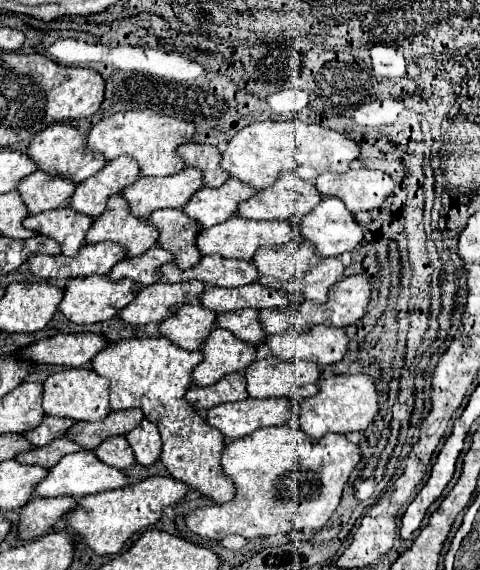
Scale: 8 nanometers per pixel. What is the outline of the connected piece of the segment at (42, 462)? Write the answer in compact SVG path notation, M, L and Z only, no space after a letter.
M56 438L52 442L48 442L46 446L36 446L34 450L28 450L28 452L22 452L20 456L16 456L18 462L24 462L24 464L38 464L42 468L52 468L62 456L66 454L72 454L72 452L78 452L82 450L80 444L74 444L72 440L68 438Z

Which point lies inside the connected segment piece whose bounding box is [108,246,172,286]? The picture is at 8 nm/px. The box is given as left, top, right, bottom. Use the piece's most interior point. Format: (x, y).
(142, 269)

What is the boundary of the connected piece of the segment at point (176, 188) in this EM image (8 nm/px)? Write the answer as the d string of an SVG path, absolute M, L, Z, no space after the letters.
M188 166L166 178L138 178L120 194L134 216L146 218L158 208L182 208L198 188L202 172Z

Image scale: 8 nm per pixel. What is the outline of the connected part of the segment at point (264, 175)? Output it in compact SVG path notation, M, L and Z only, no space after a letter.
M300 120L288 122L258 122L242 128L222 152L222 168L236 180L262 190L268 188L282 170L292 170L304 180L316 180L322 172L346 172L350 162L360 154L360 148L348 136Z

